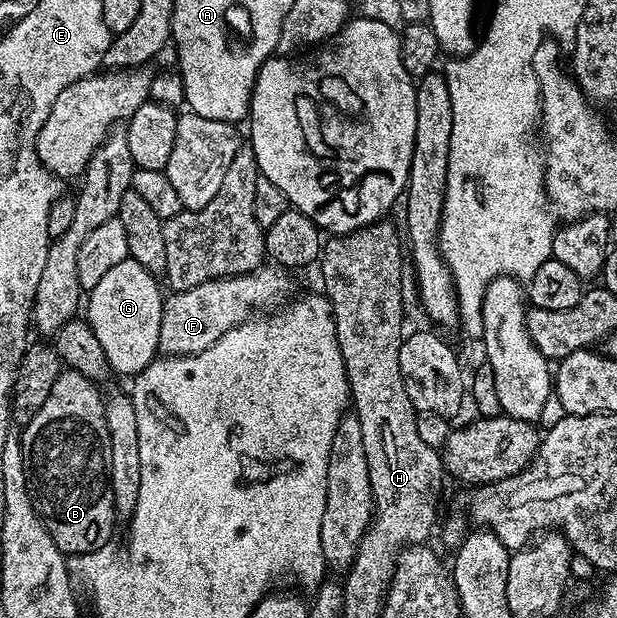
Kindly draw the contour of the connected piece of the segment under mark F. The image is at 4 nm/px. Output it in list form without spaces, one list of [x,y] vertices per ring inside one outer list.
[[[263,263],[255,271],[238,277],[220,277],[182,293],[170,292],[164,298],[163,319],[159,323],[159,350],[170,357],[186,357],[207,351],[215,339],[223,339],[229,329],[237,329],[262,311],[277,311],[281,300],[293,289],[290,270]]]

